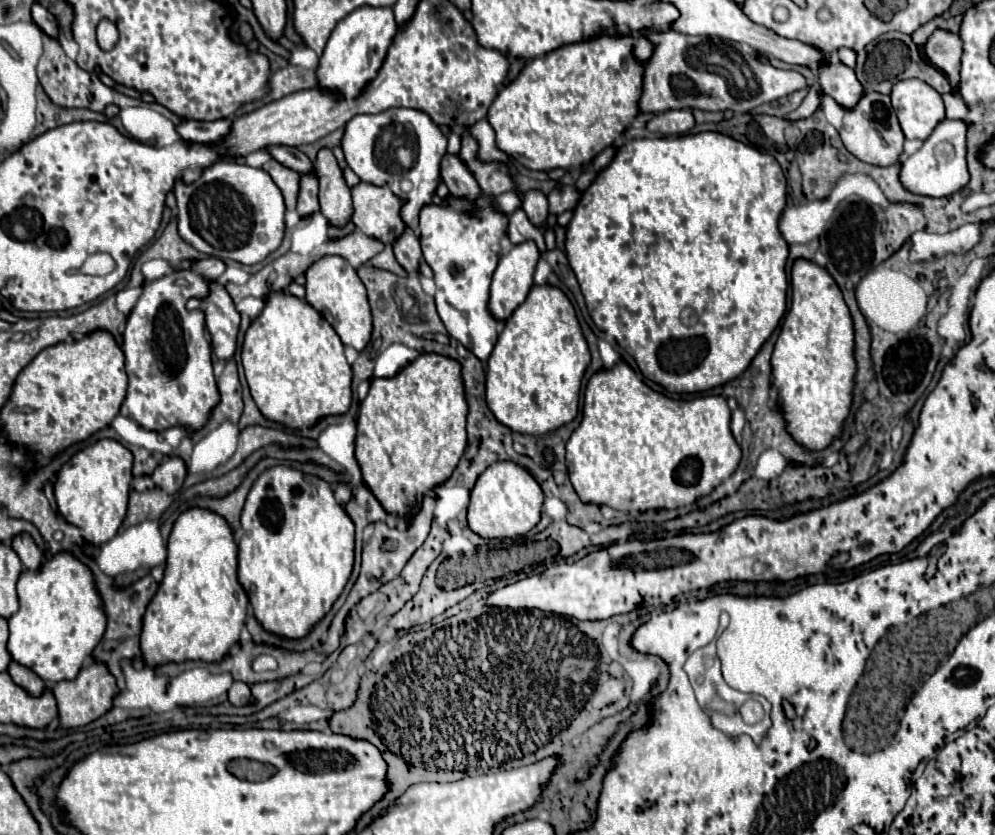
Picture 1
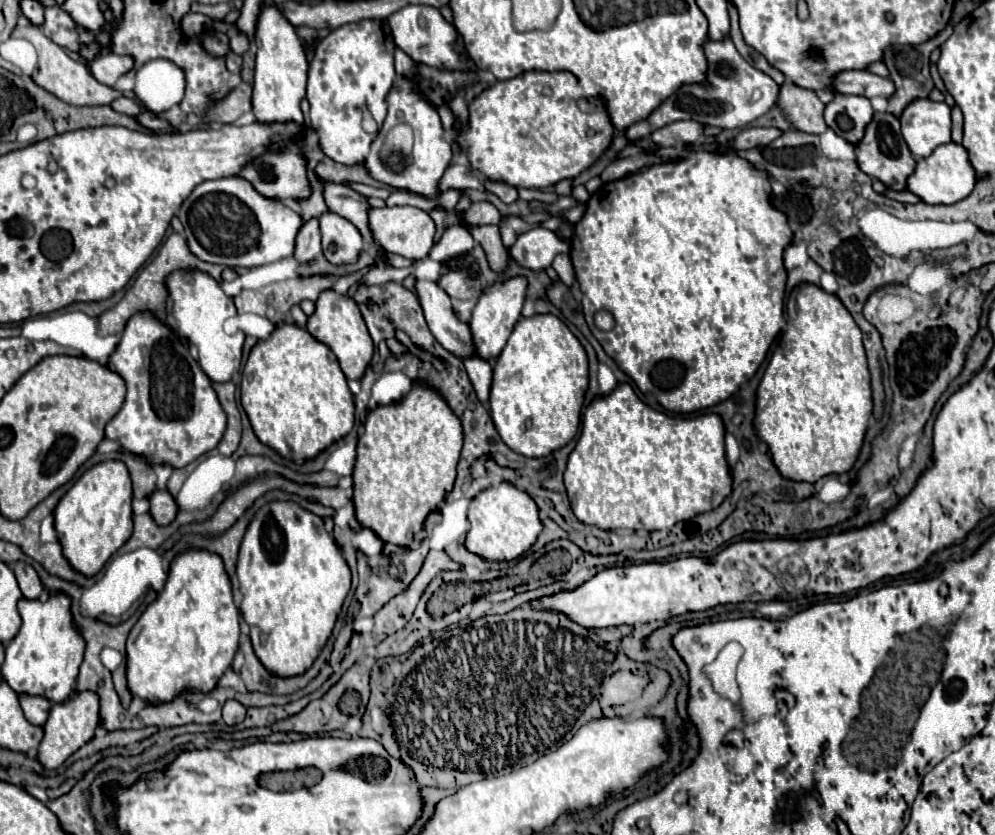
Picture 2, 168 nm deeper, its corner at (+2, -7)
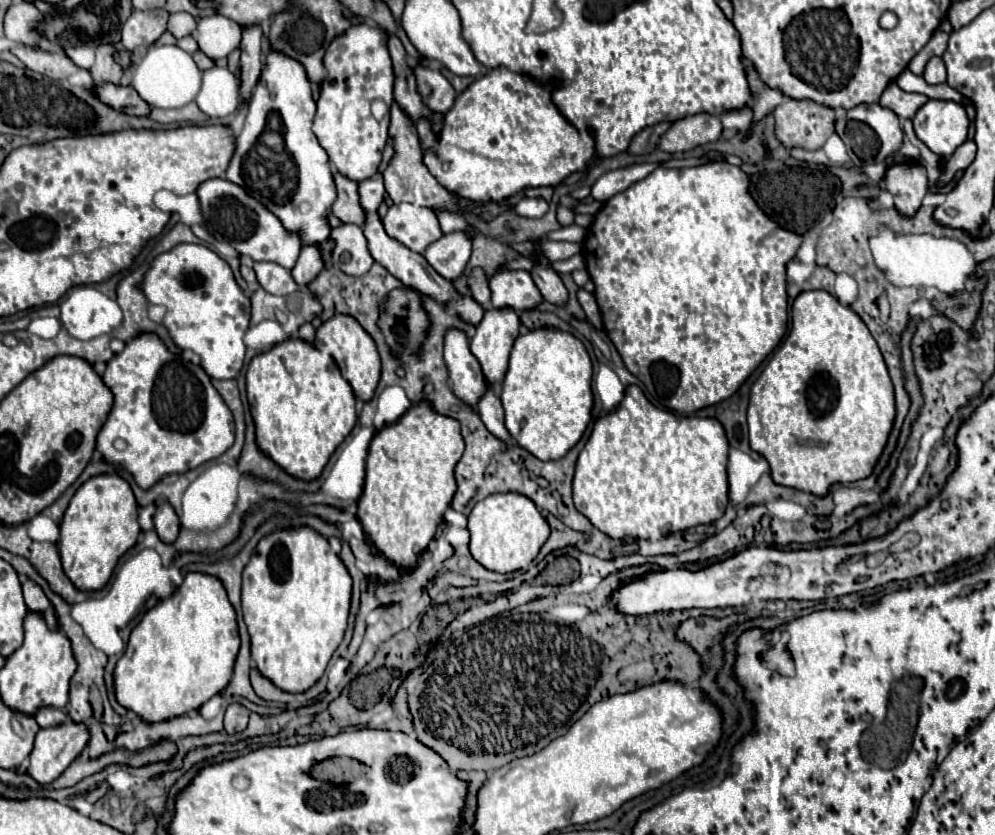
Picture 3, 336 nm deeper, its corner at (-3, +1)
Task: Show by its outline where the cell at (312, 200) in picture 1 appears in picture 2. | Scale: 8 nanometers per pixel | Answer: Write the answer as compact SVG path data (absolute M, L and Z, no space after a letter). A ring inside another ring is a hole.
M308 219L304 221L304 225L300 227L300 233L296 235L296 251L294 257L300 263L312 261L314 257L318 257L322 253L322 245L320 245L320 227L318 227L318 219Z

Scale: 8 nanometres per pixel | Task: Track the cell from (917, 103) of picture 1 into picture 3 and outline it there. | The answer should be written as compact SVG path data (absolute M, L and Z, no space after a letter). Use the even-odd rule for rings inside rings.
M929 99L913 117L917 137L937 155L951 157L967 141L969 117L965 107L953 101Z

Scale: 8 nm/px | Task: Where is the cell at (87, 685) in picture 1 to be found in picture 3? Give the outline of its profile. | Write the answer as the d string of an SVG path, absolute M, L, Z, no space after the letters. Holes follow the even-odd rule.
M71 719L59 727L39 729L29 755L27 773L39 785L49 785L79 757L87 745L87 739L89 735L85 725L73 723Z

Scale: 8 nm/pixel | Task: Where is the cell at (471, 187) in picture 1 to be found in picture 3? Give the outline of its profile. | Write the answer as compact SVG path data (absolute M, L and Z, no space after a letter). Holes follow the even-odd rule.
M499 271L489 281L489 287L495 309L509 307L521 313L527 309L537 309L543 303L543 295L527 271Z

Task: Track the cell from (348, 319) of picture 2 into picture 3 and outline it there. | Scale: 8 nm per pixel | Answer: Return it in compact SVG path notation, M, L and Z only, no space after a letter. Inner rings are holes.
M333 315L327 323L323 323L317 329L317 337L313 343L315 349L319 351L329 351L333 361L337 363L343 379L353 387L353 393L361 401L371 401L375 395L375 387L381 377L381 361L377 347L373 339L365 333L365 329L349 315Z

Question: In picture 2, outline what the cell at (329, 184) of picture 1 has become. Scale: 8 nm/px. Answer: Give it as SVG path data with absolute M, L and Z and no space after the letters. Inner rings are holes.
M338 213L320 215L322 251L332 263L354 263L362 249L362 235L348 219Z

